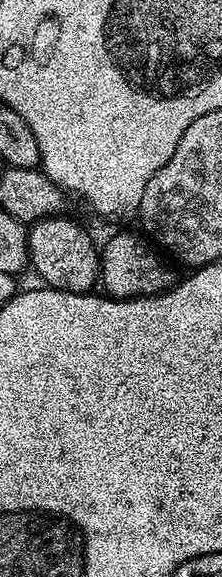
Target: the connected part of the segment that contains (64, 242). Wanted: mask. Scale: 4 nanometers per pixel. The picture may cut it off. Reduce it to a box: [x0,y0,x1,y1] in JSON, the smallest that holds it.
[27,215,101,293]

